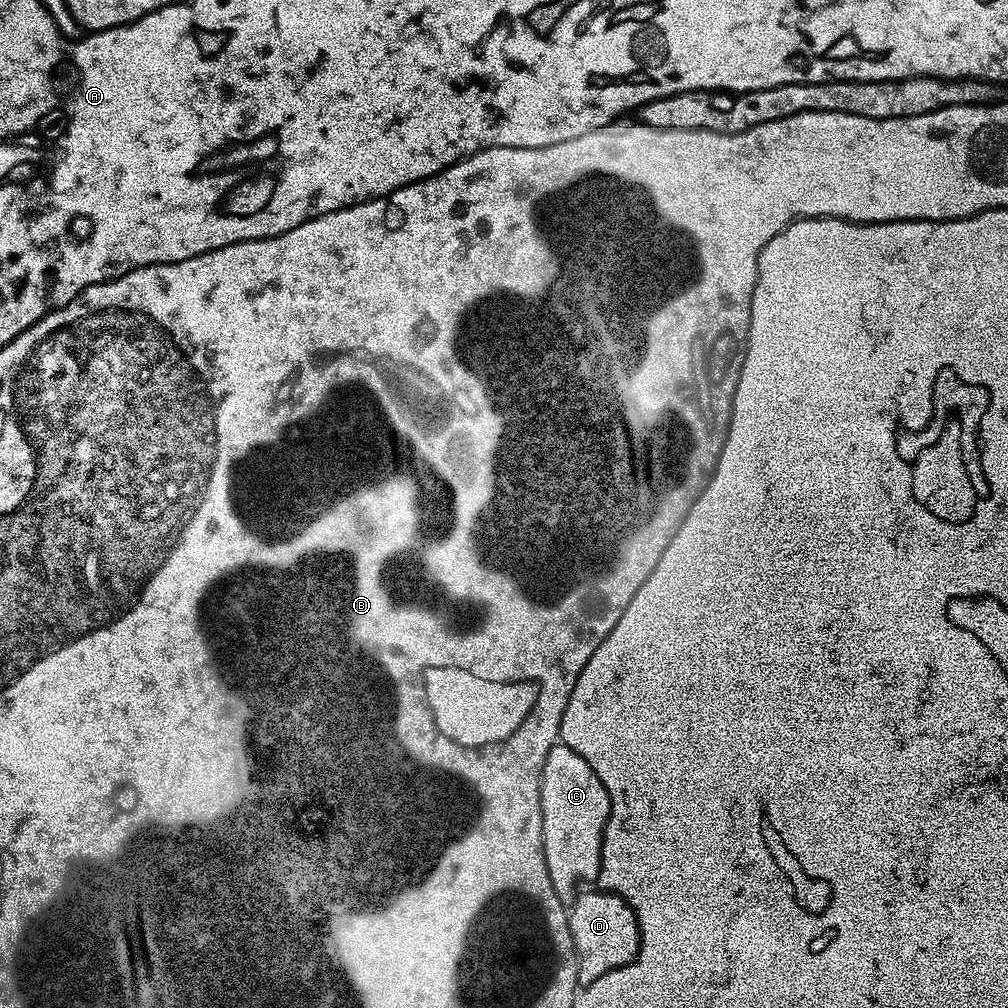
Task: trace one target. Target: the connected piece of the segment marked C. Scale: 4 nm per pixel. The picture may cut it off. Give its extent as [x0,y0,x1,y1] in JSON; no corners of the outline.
[540,742,610,906]

